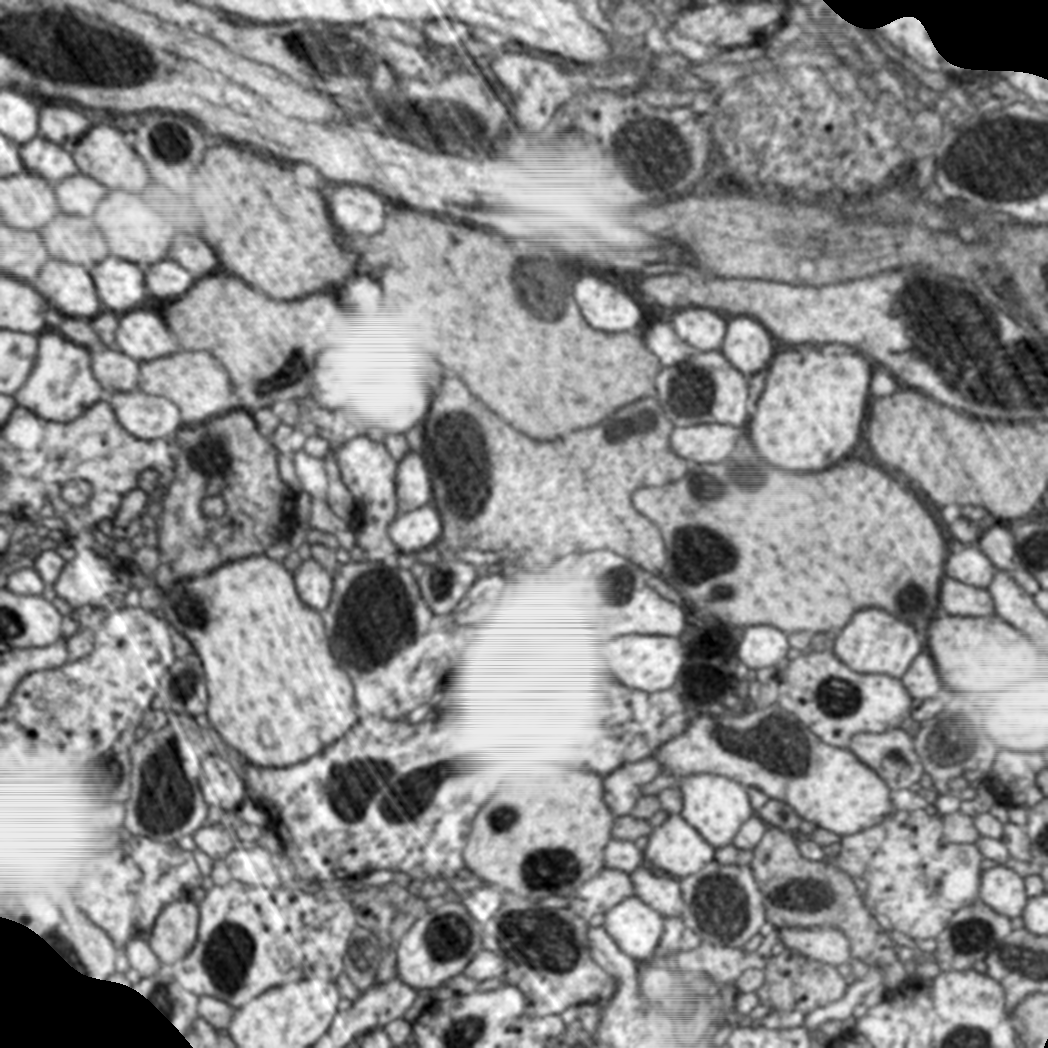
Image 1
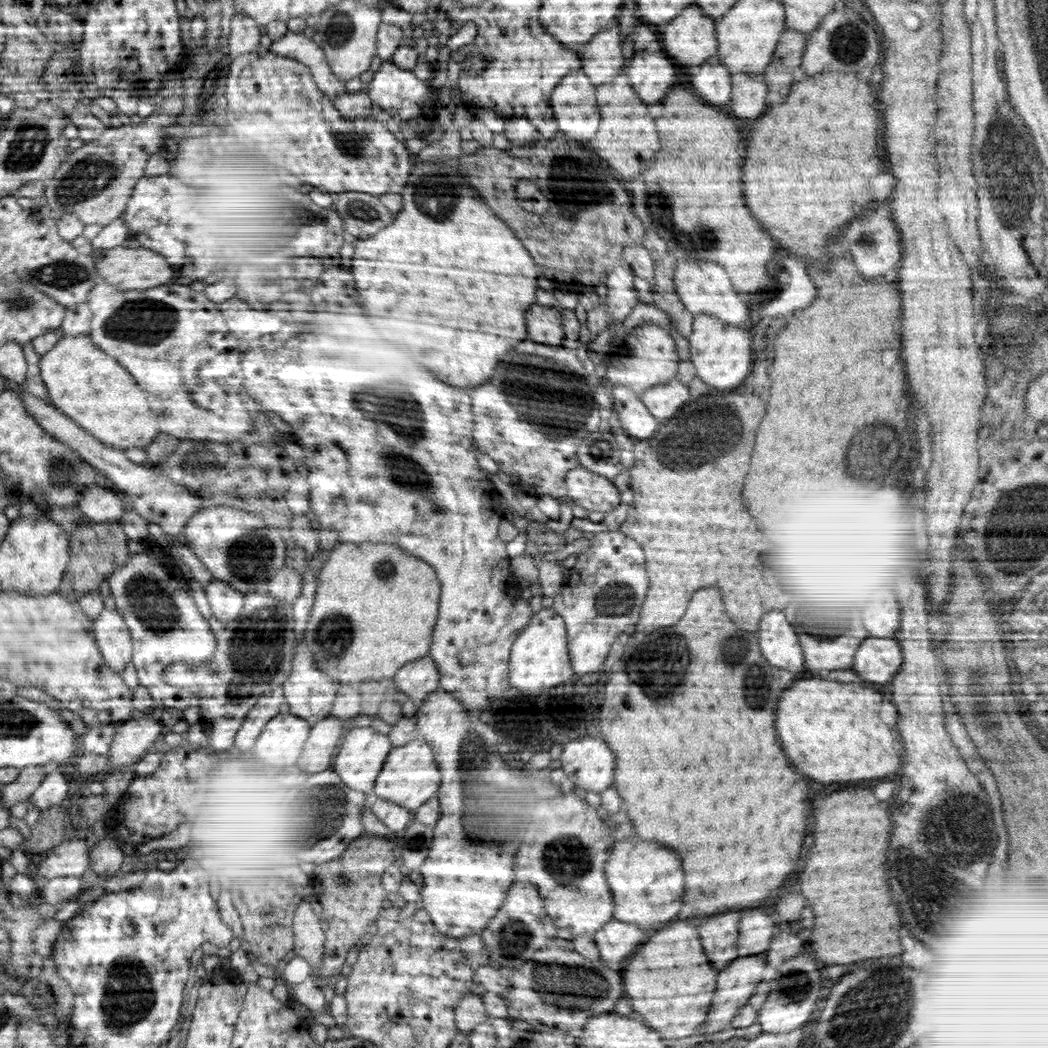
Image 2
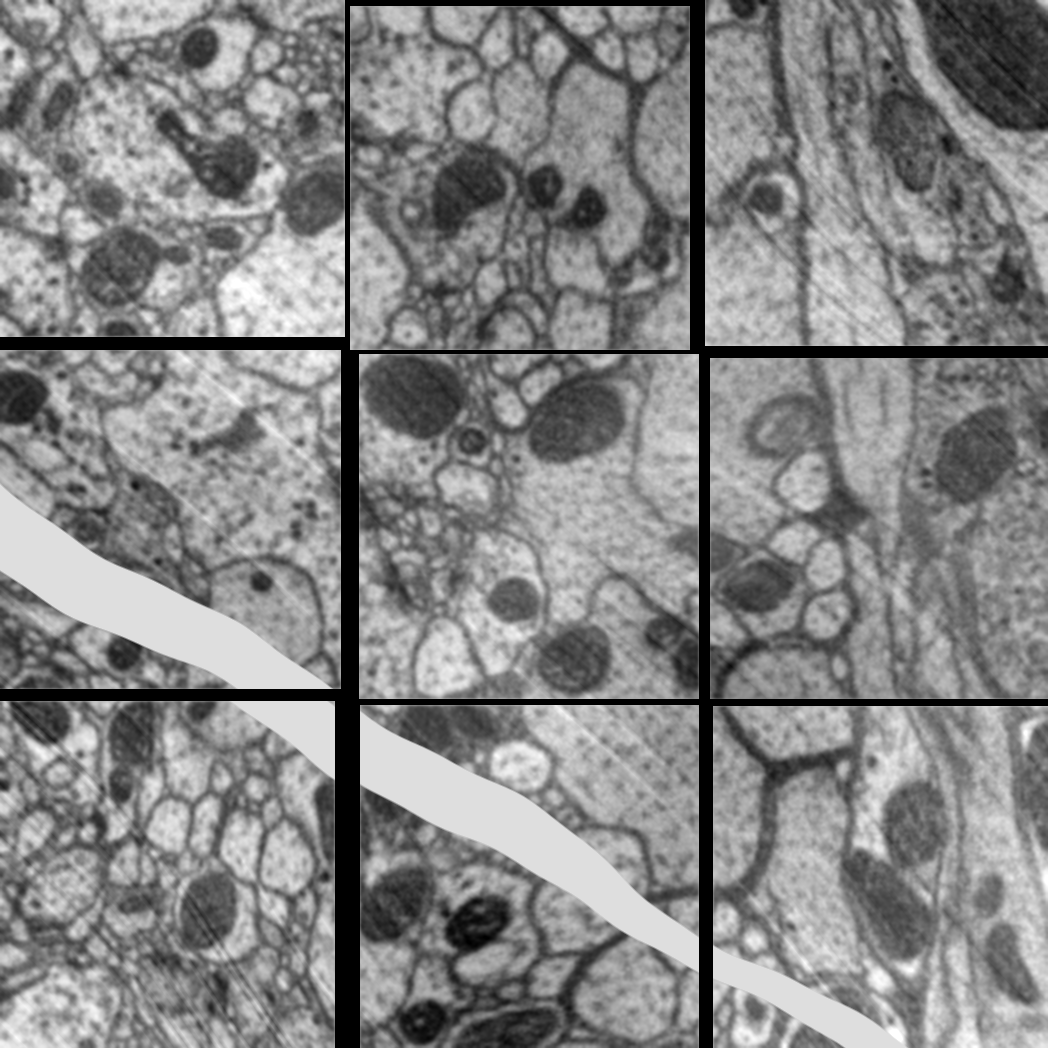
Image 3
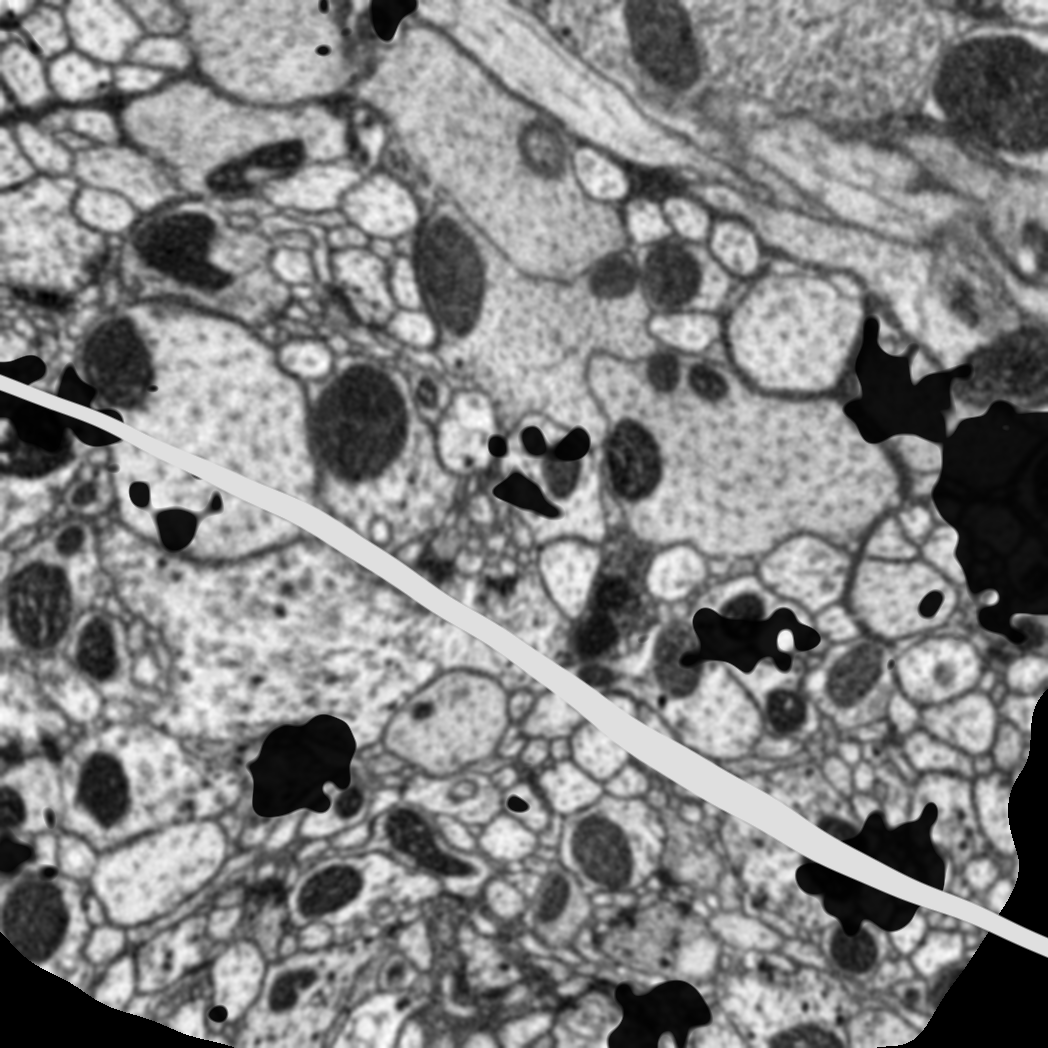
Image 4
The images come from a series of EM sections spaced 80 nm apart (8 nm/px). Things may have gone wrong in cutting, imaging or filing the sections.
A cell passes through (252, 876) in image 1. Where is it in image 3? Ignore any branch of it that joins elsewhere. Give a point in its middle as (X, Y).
(93, 379)

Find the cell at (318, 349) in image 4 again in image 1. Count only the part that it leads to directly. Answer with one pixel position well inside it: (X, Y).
(313, 586)

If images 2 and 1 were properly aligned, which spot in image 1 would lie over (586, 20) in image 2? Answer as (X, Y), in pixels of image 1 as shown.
(67, 372)

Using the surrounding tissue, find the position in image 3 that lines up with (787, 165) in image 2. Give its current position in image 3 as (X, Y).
(672, 130)

